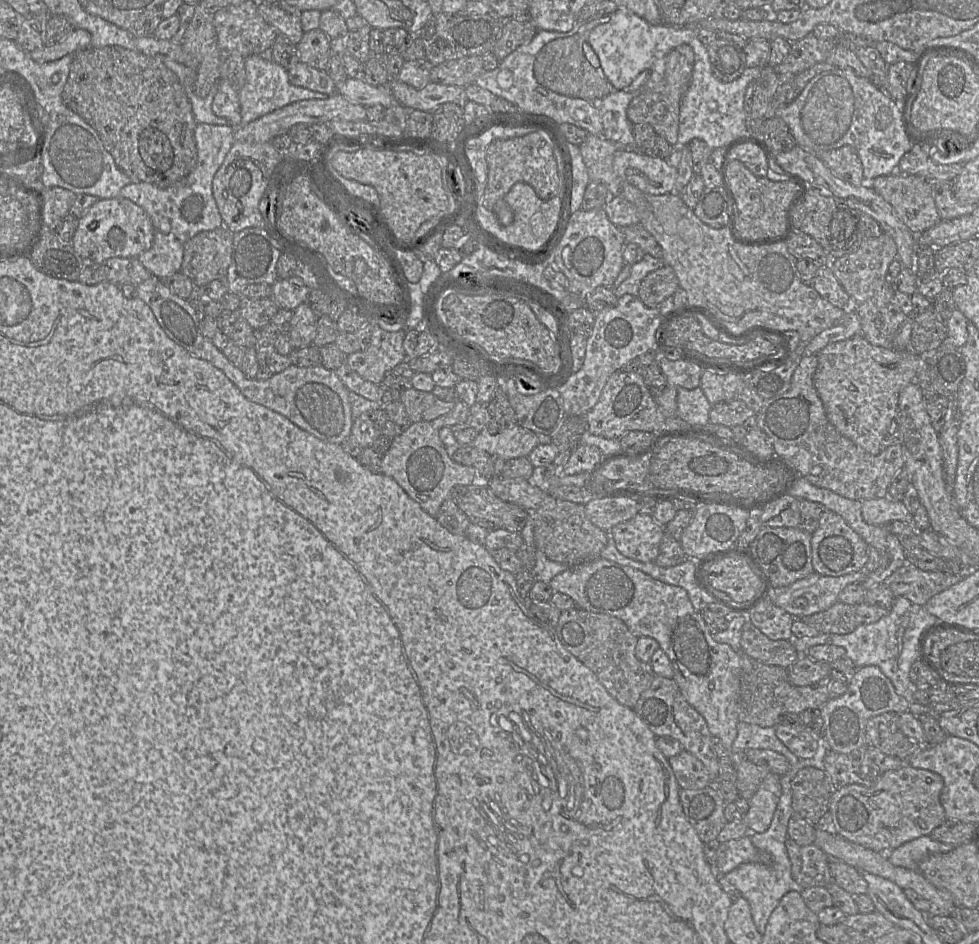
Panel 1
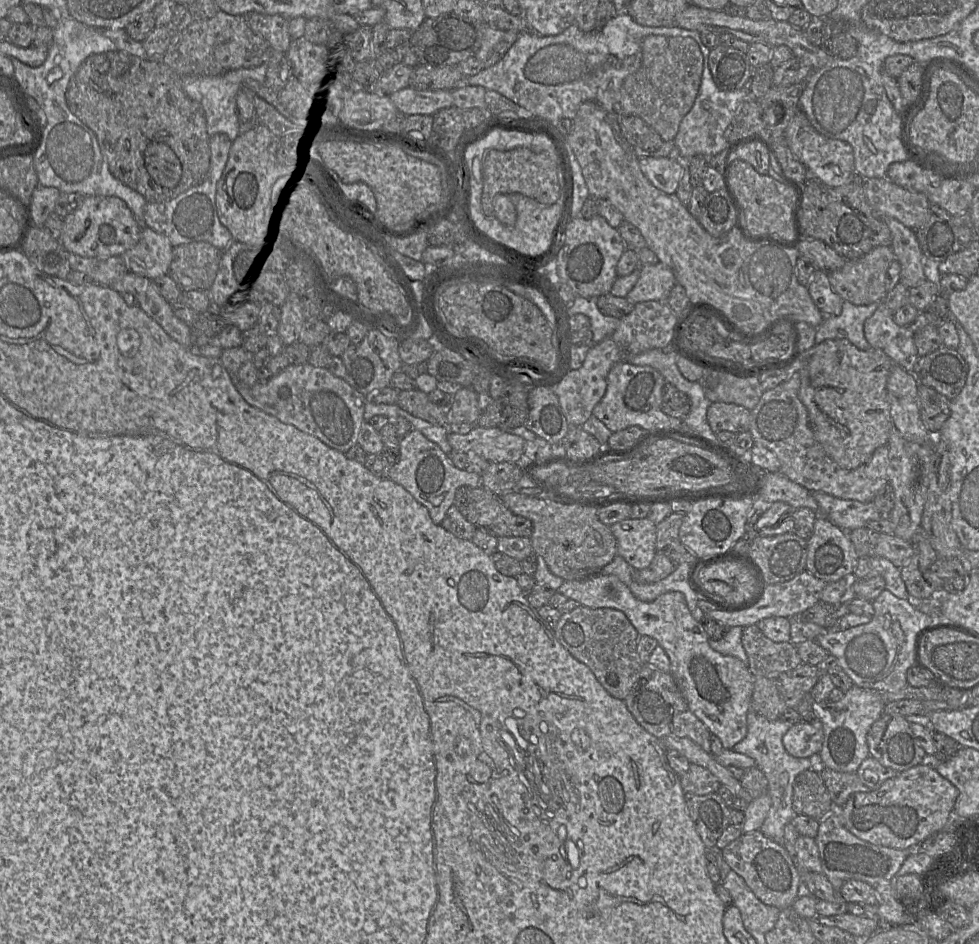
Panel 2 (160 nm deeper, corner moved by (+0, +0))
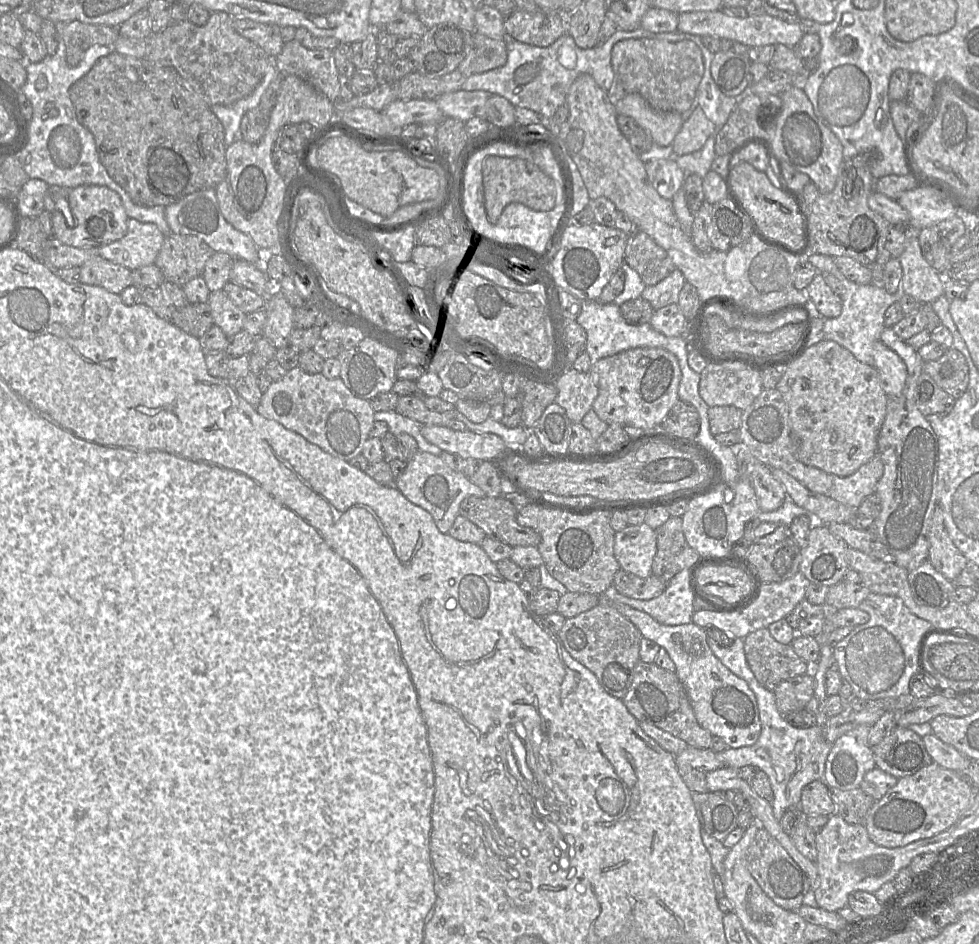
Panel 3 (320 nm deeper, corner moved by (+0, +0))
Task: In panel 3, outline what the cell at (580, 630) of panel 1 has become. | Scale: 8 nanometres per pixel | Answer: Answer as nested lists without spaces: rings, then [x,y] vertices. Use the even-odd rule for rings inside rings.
[[[600,596],[597,606],[566,619],[558,635],[570,656],[589,669],[608,694],[623,700],[631,687],[635,666],[640,661],[642,635],[629,619],[610,606],[610,602]]]

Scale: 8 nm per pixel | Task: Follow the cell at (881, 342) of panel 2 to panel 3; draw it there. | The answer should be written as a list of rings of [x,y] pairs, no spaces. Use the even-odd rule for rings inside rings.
[[[886,327],[879,340],[904,361],[907,379],[902,393],[897,397],[888,398],[886,417],[878,435],[877,455],[883,462],[884,472],[875,490],[881,500],[881,511],[874,519],[873,532],[894,556],[895,563],[910,572],[928,560],[928,531],[933,511],[938,504],[938,440],[930,423],[915,403],[916,386],[925,362],[917,350],[896,335],[892,328]]]

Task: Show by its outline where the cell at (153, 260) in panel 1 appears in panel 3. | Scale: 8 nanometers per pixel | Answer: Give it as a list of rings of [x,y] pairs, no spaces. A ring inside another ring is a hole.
[[[128,218],[128,227],[126,234],[111,244],[97,248],[99,256],[109,260],[112,263],[124,266],[129,270],[139,269],[141,267],[155,264],[156,258],[163,246],[166,236],[153,223],[140,222]]]

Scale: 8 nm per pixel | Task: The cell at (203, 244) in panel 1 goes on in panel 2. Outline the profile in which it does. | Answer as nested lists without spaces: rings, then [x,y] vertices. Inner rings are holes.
[[[205,241],[176,246],[168,275],[183,292],[208,291],[219,270],[222,252],[223,250]]]

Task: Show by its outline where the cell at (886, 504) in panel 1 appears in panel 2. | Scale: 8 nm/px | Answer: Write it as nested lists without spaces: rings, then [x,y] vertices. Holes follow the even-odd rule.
[[[812,492],[820,514],[841,529],[854,530],[865,527],[869,521],[883,518],[883,514],[872,502],[836,498],[824,492]]]

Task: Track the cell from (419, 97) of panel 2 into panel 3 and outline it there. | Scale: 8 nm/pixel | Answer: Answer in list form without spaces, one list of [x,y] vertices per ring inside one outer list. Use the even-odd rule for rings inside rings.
[[[458,90],[443,93],[435,101],[443,117],[452,117],[463,122],[472,117],[485,118],[485,104],[492,93],[484,90]]]

